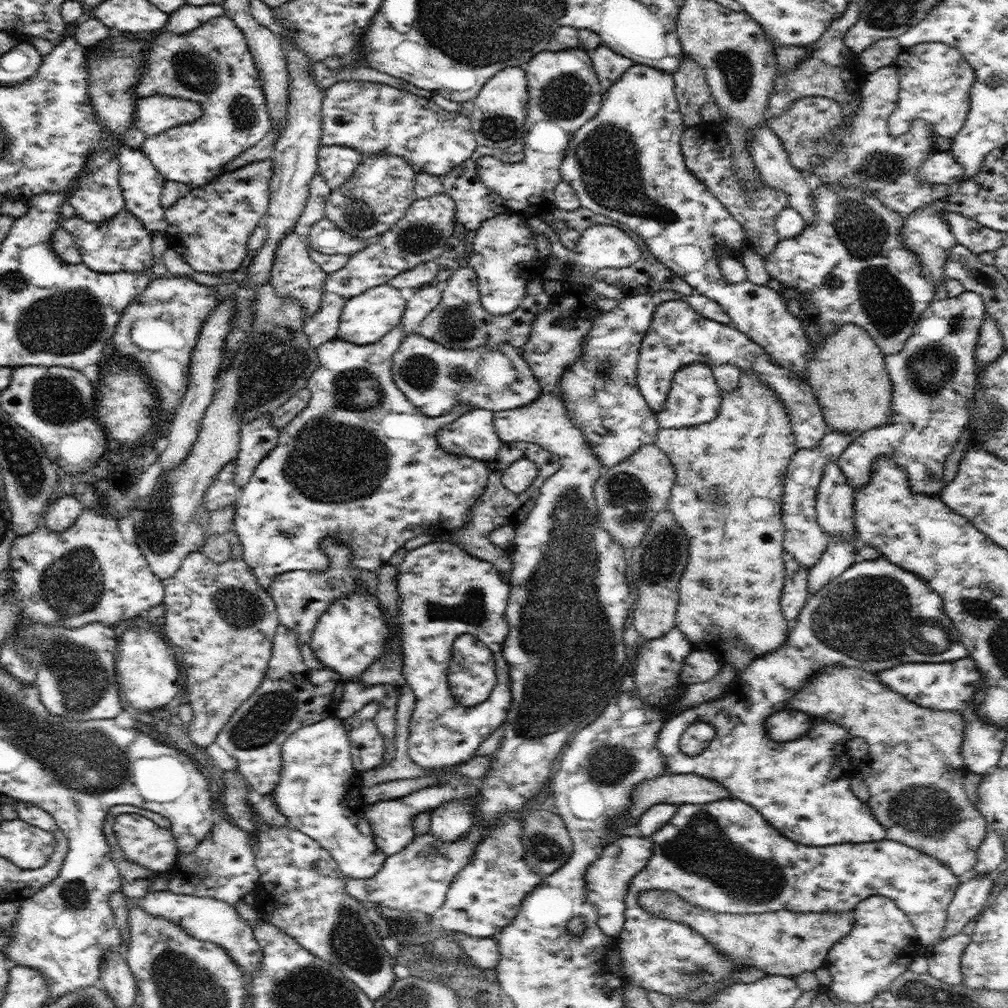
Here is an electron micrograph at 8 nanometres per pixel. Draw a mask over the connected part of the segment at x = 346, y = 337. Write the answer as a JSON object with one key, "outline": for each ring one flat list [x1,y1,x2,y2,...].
{"outline":[[389,282,347,299,340,315,337,338,357,345,378,342,394,326,400,324,406,303,407,301,400,295,400,289]]}

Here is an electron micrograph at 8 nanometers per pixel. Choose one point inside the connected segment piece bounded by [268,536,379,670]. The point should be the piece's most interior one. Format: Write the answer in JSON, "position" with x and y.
{"position":[301,596]}

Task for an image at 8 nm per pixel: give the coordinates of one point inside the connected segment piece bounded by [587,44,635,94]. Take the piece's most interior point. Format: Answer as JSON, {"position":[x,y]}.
{"position":[609,65]}

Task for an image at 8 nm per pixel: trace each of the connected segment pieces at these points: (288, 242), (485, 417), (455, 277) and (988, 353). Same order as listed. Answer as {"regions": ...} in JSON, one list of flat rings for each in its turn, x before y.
{"regions":[[[292,230,280,242,271,268,271,277,269,280,272,282,276,294,280,298,296,298,296,301,300,302,302,308,306,310,308,314,307,318,312,318,316,314,316,310,320,310,320,298,322,298,326,276,328,276,328,273,311,259,309,243,306,242,306,239,297,236,295,231]],[[486,409,466,411,458,420,440,428,436,439,450,454,493,460,503,443,494,428,493,413]],[[470,266,459,268,444,282,442,298,422,321,419,333,450,349,474,349,482,345,496,348,502,343,521,348,530,338,536,316,550,308,552,296,544,291,543,283,542,278,533,278,532,285,526,288,526,294,516,310,492,315,482,306,475,270]],[[986,314,976,346,977,376,979,376,979,372,981,372,988,363,998,359,998,356,1004,353,1004,351,1003,336,998,328,998,323,996,323,996,319,994,319,992,315]]]}

